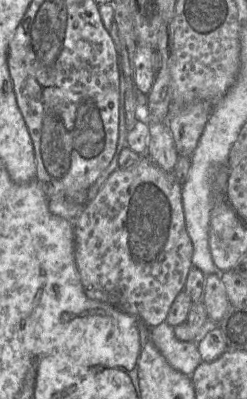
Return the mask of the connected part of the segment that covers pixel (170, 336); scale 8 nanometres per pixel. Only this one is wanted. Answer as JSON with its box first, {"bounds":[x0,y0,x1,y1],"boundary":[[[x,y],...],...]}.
{"bounds":[150,322,203,376],"boundary":[[[166,322],[151,328],[150,337],[167,363],[185,376],[191,376],[203,362],[197,342],[179,341],[173,327]]]}

